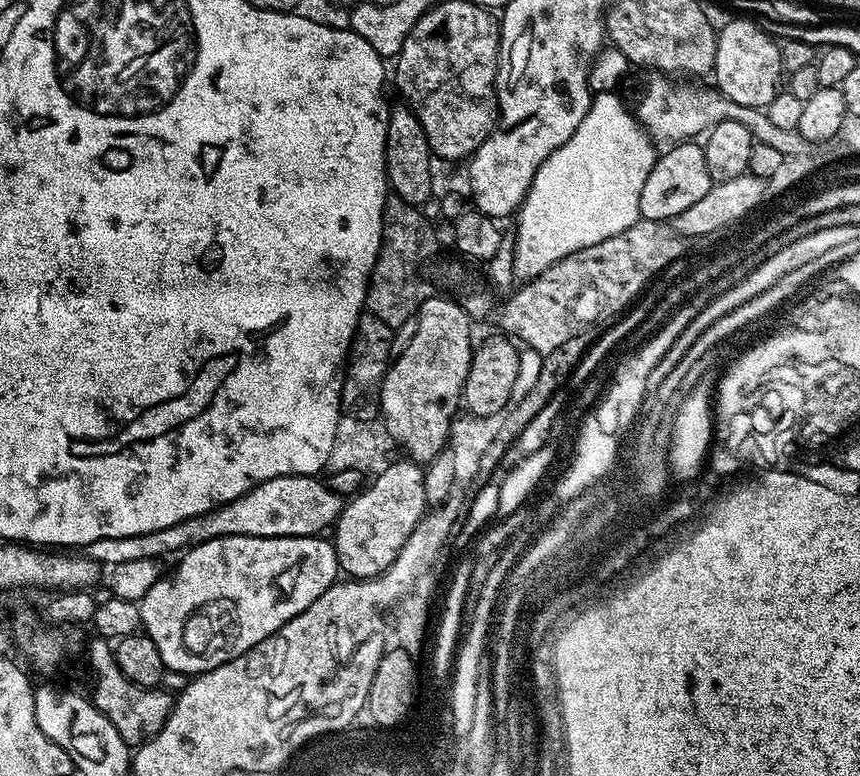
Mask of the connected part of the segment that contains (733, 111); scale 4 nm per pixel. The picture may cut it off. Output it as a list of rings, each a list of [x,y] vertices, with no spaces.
[[[659,72],[649,76],[652,77],[645,82],[636,100],[636,108],[634,104],[634,115],[655,141],[666,142],[665,144],[684,142],[696,138],[696,135],[703,135],[709,128],[721,124],[722,121],[736,121],[750,130],[755,143],[771,146],[774,150],[780,149],[783,129],[770,122],[767,111],[740,106],[711,87],[708,89],[688,84],[675,85],[671,77]]]

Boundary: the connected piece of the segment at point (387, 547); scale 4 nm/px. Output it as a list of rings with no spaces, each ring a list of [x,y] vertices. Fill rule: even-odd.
[[[411,458],[381,467],[376,481],[360,489],[345,503],[334,525],[336,560],[345,577],[369,580],[392,565],[402,546],[429,507],[424,493],[424,468]]]

